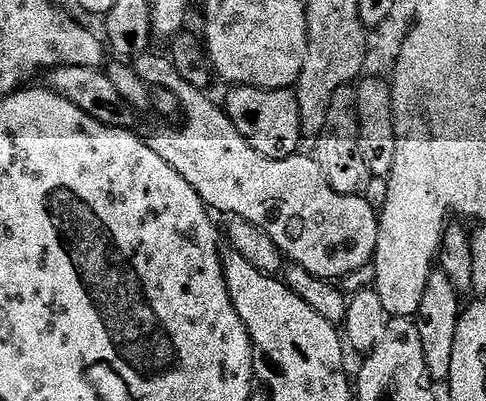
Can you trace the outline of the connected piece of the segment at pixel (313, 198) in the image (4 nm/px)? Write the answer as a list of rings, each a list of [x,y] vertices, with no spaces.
[[[149,50],[135,57],[136,72],[152,88],[165,88],[180,99],[180,112],[184,116],[184,128],[164,128],[153,136],[147,137],[148,144],[171,168],[178,170],[190,186],[208,205],[213,213],[225,212],[225,217],[240,216],[246,222],[258,226],[280,247],[281,252],[295,267],[304,268],[320,280],[339,281],[346,274],[359,268],[369,267],[373,263],[378,246],[378,230],[380,218],[377,209],[364,200],[363,195],[347,196],[338,194],[330,186],[326,174],[322,174],[322,166],[311,155],[287,156],[281,160],[266,158],[266,154],[258,154],[250,142],[234,126],[227,111],[220,108],[207,95],[203,88],[190,86],[178,70],[174,70],[174,62],[167,55],[159,56],[156,50]]]

